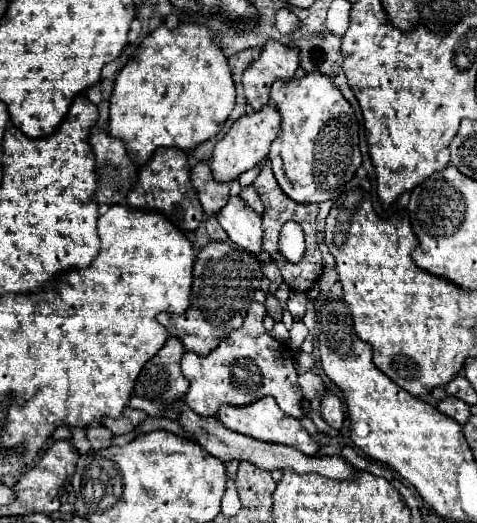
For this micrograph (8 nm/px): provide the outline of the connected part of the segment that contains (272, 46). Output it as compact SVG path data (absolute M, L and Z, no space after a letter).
M271 40L259 58L245 70L243 86L247 102L253 110L261 110L269 102L269 88L275 80L289 82L299 68L297 48L287 48Z

